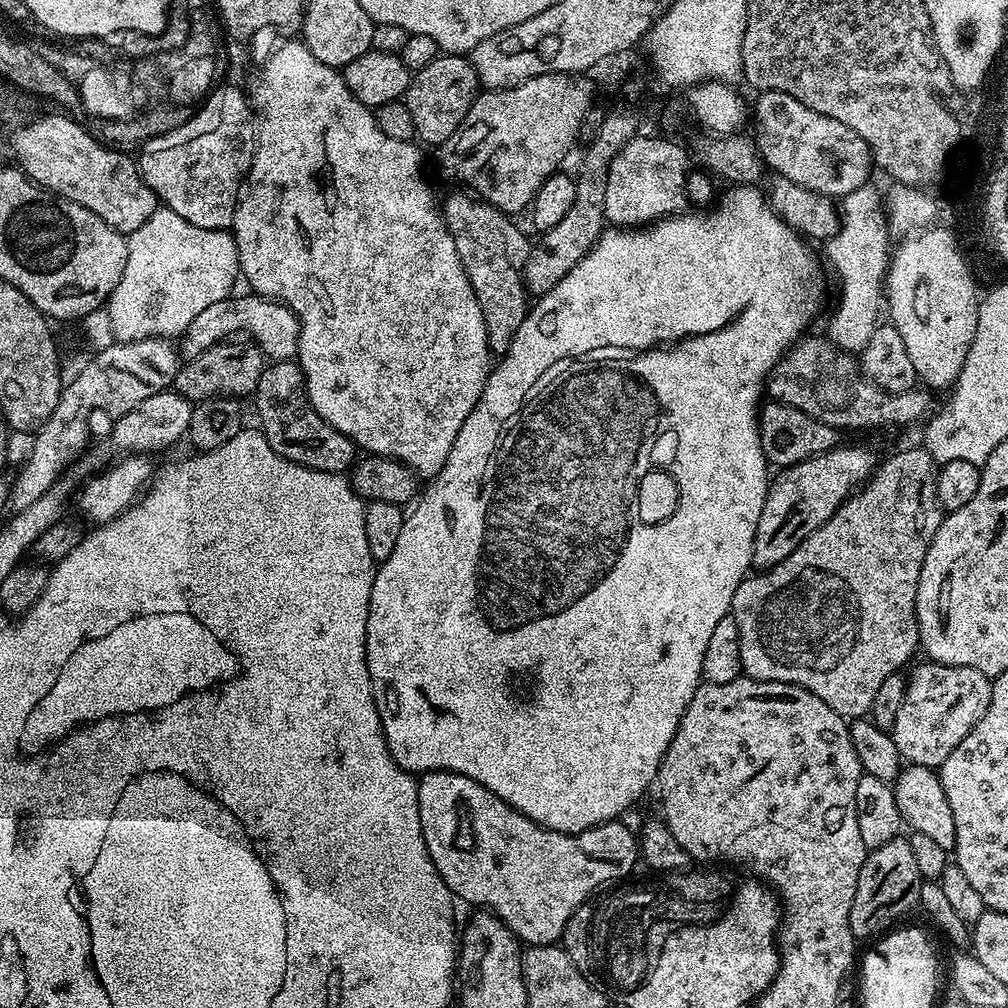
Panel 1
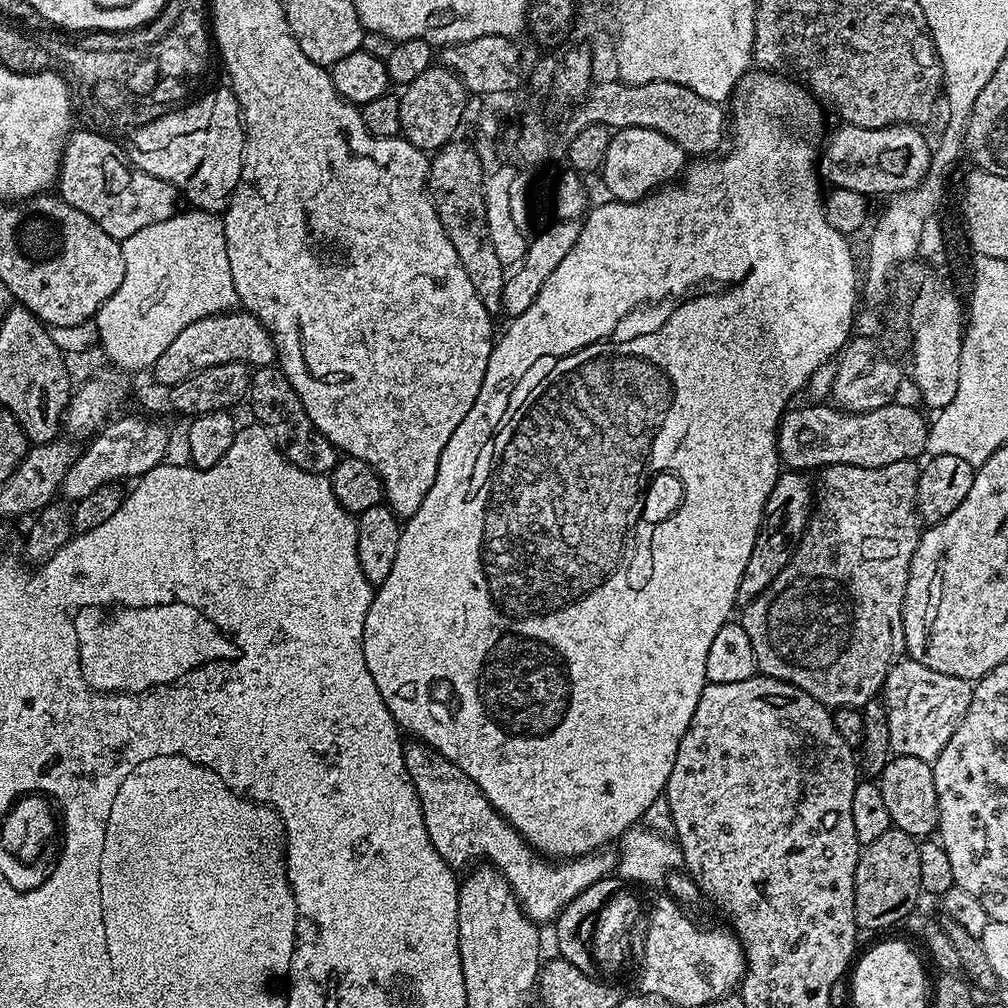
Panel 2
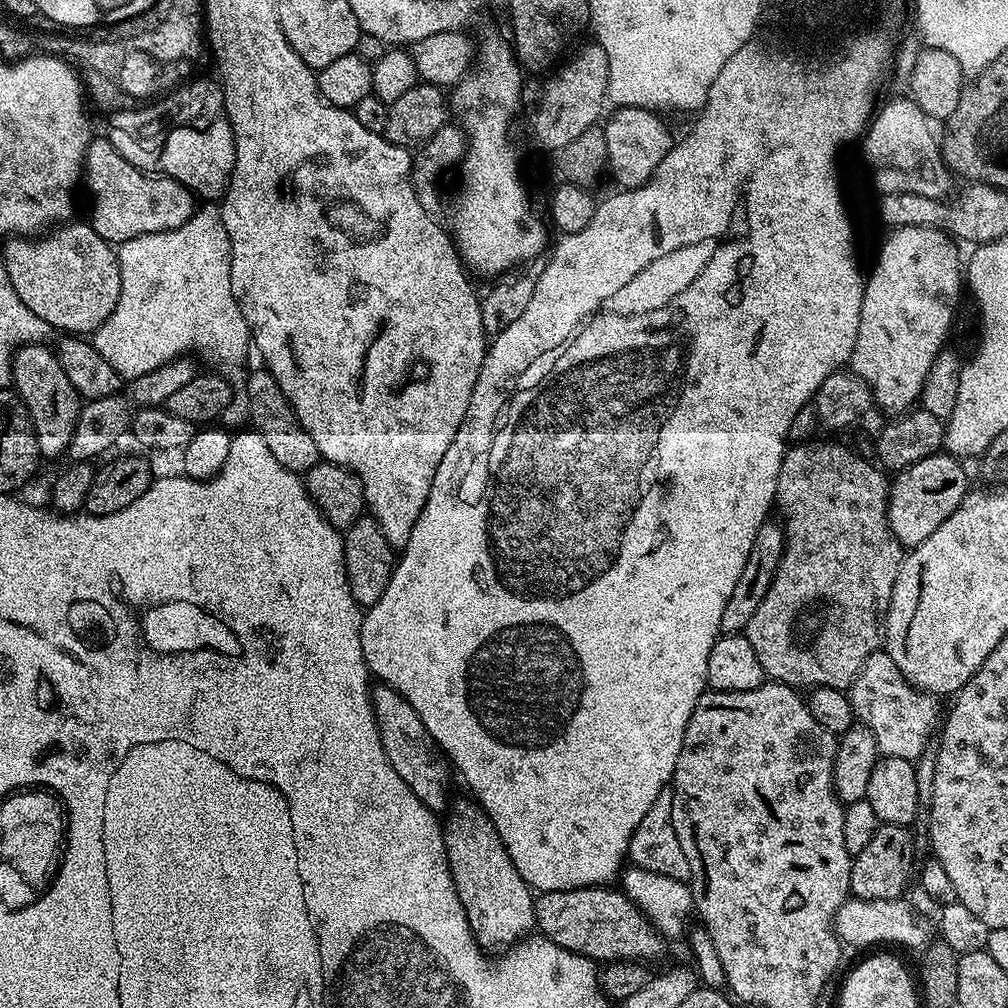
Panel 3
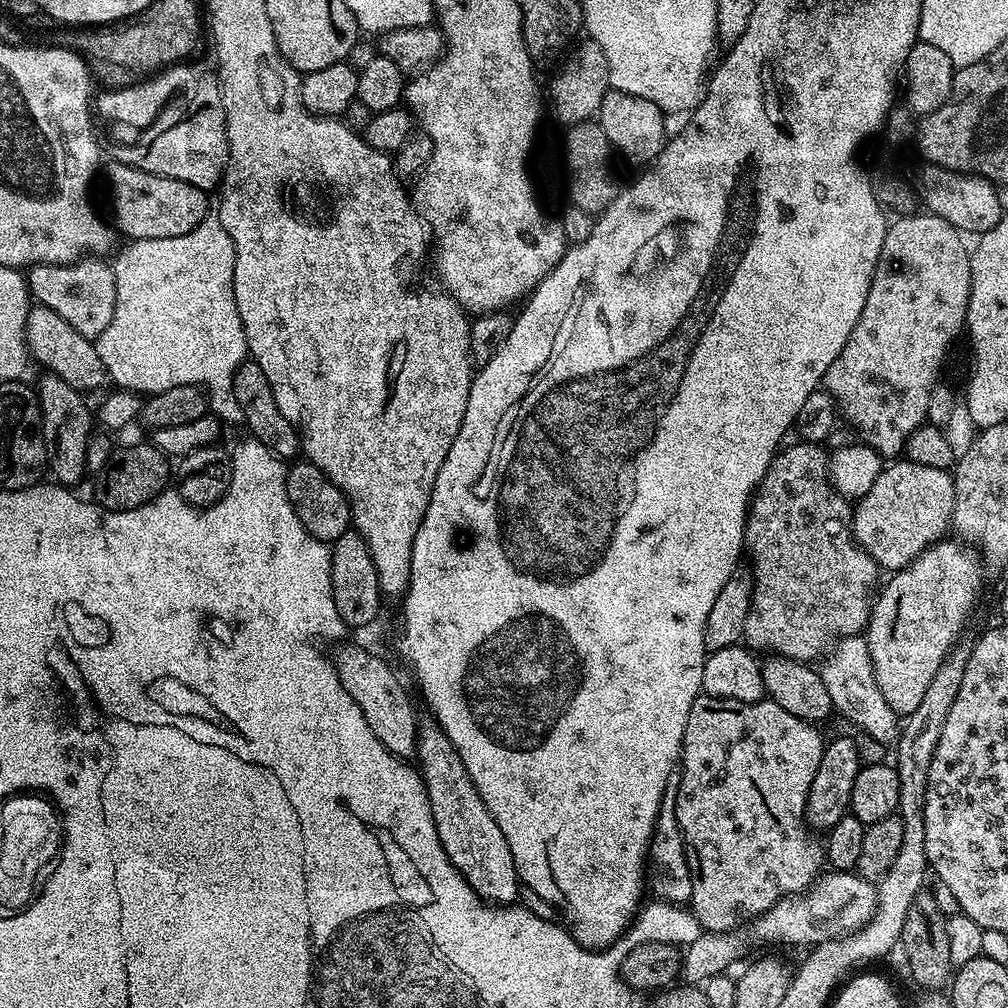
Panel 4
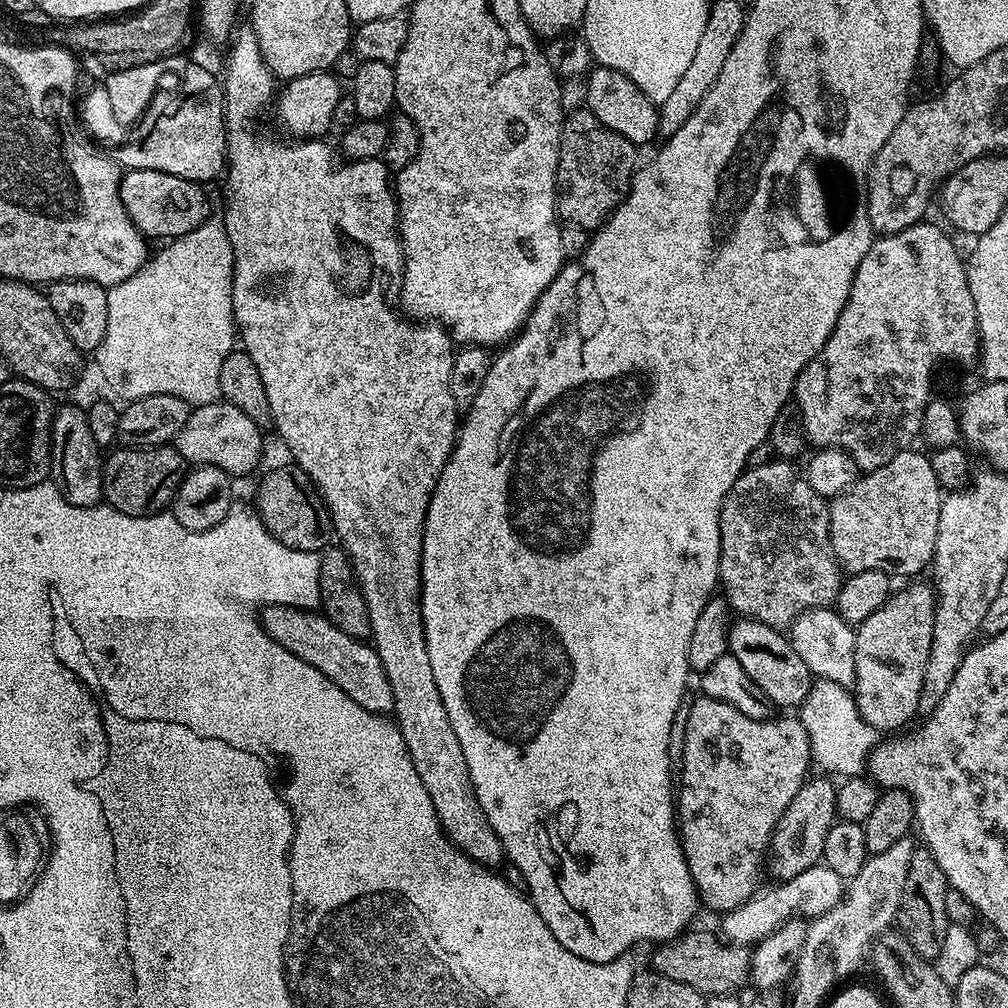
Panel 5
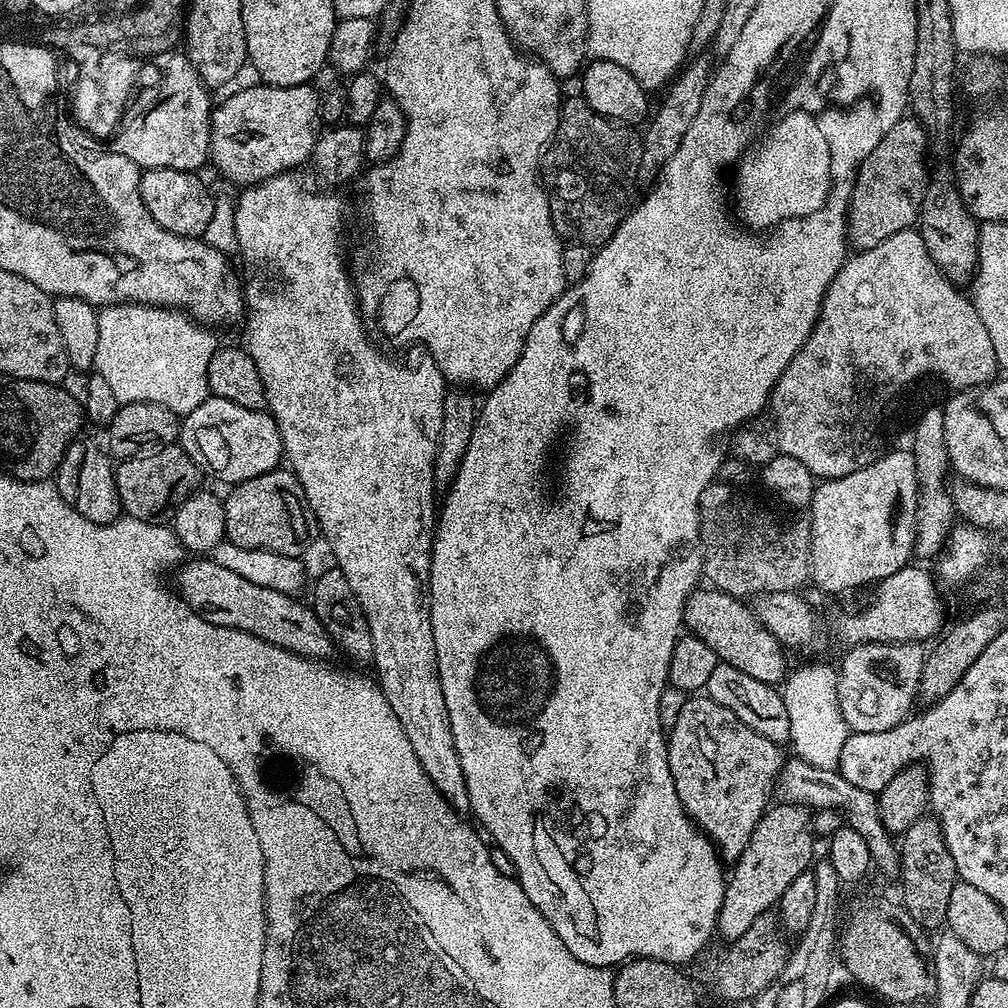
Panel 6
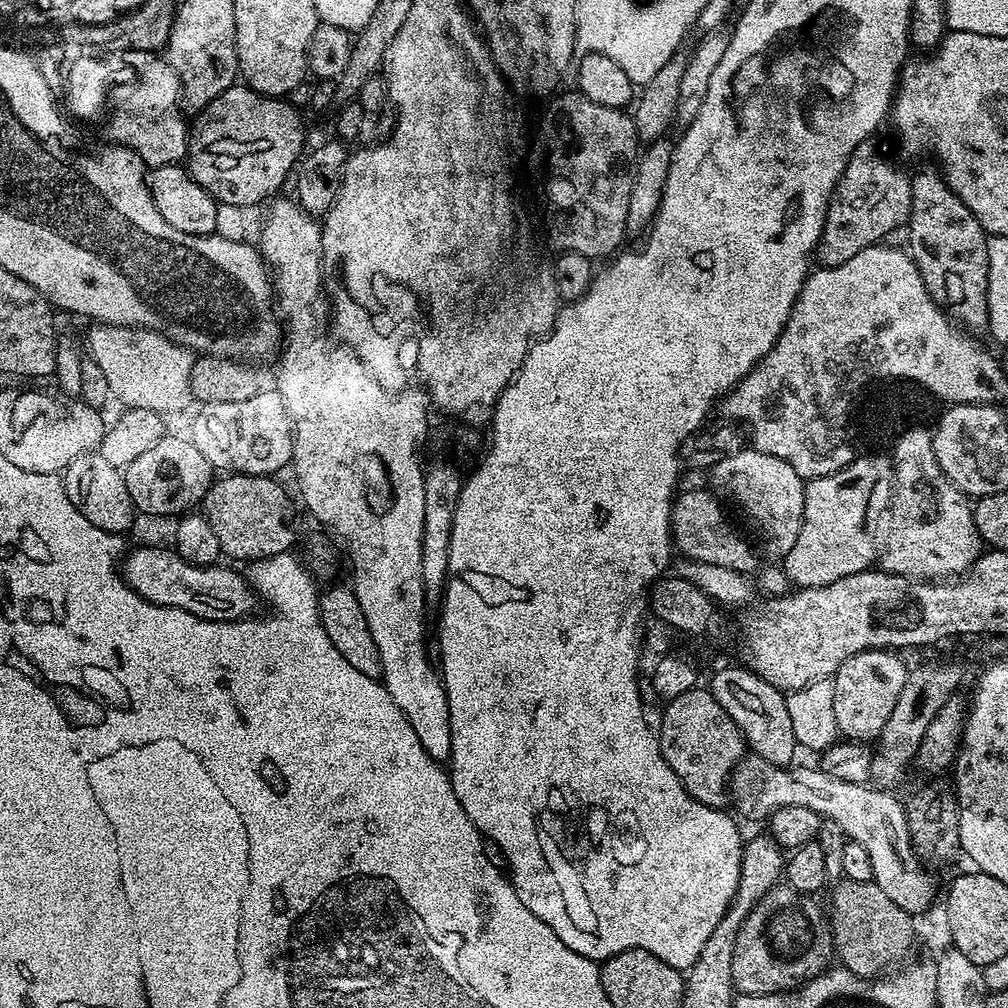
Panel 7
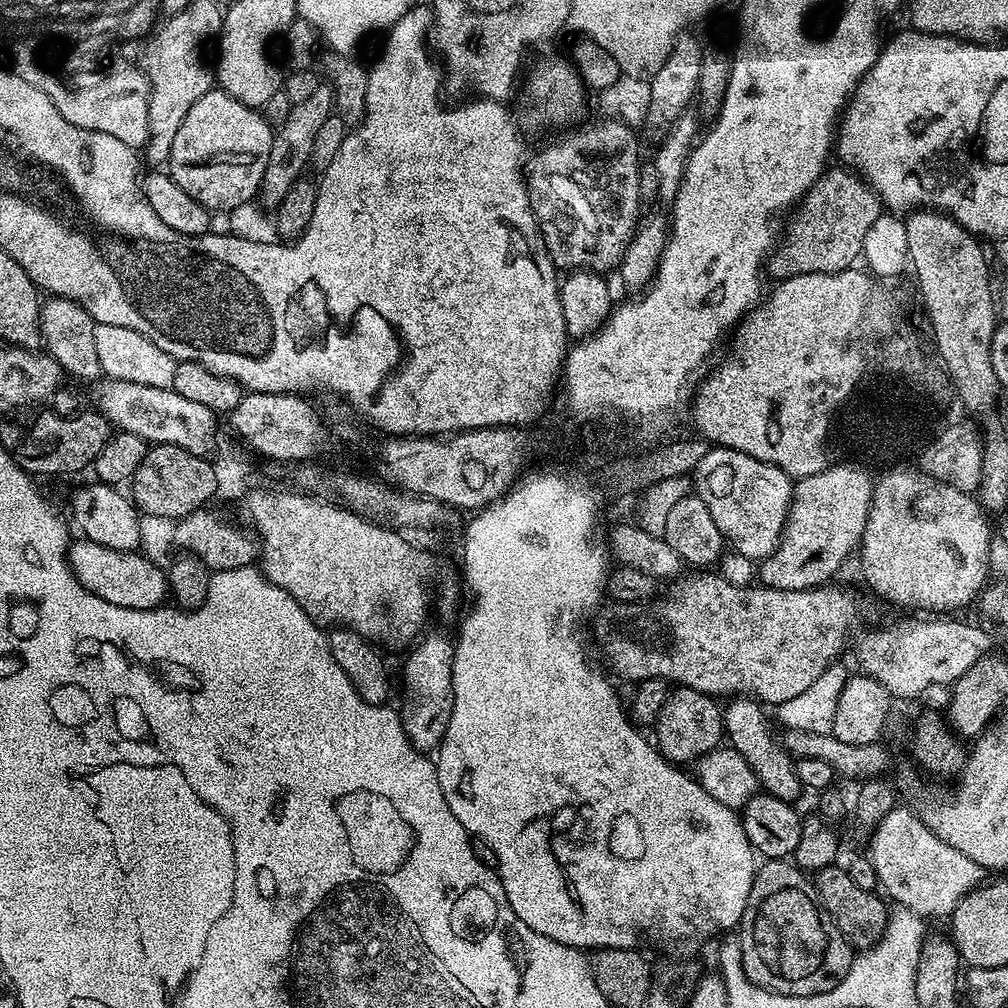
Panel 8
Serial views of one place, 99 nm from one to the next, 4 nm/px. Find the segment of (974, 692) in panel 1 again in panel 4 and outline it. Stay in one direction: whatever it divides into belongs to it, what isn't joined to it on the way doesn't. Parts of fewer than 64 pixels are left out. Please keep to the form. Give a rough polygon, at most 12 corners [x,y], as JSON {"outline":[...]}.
{"outline":[[863,635],[819,665],[833,709],[888,746],[901,717],[878,690]]}

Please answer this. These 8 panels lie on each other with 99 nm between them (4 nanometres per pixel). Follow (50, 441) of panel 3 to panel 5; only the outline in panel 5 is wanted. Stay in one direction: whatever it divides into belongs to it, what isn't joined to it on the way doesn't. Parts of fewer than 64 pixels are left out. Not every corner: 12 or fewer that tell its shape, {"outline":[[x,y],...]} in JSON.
{"outline":[[57,407],[52,471],[74,506],[97,507],[101,444],[83,407]]}

